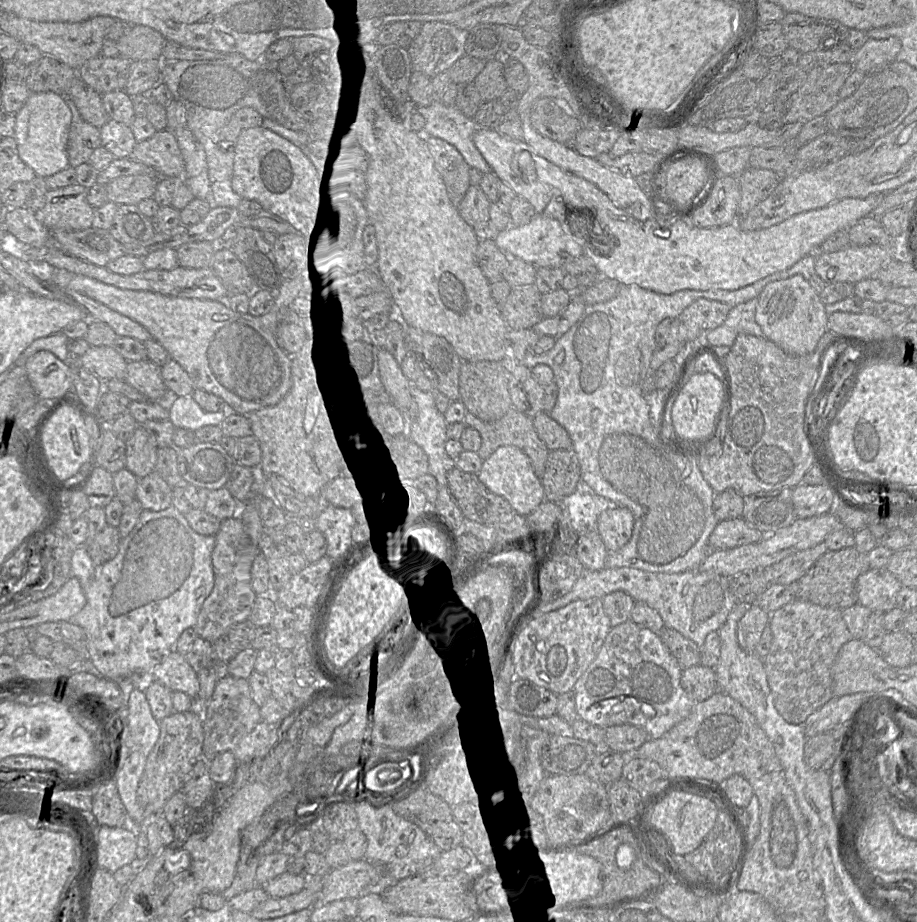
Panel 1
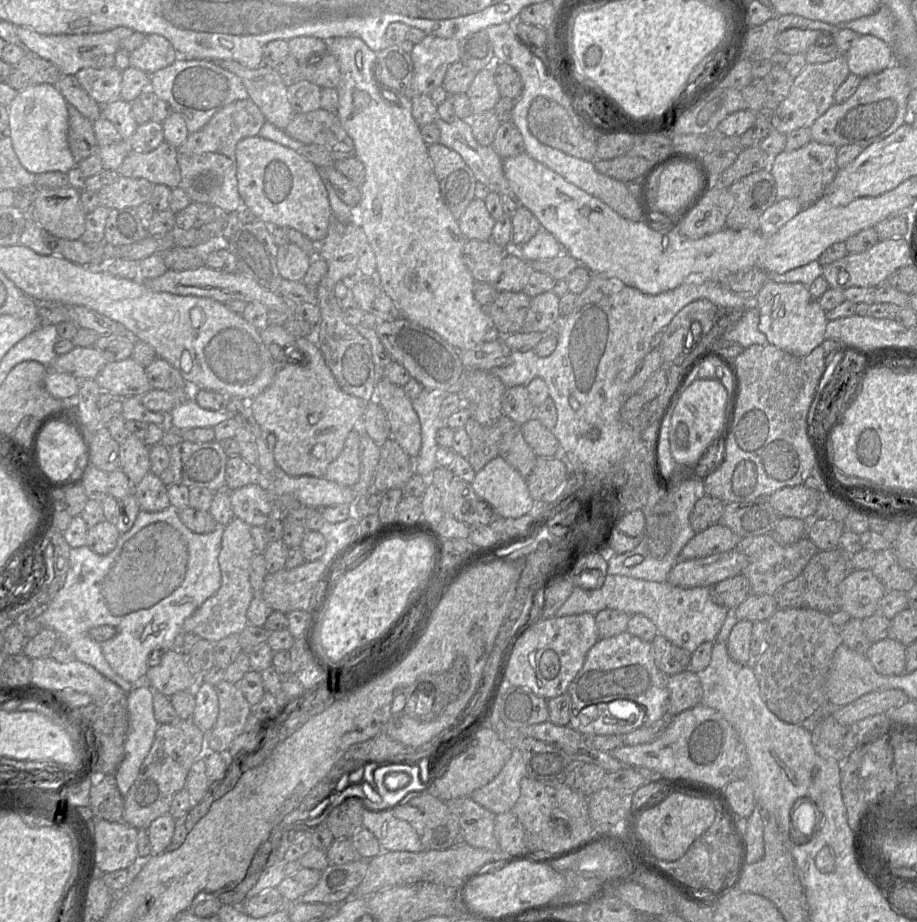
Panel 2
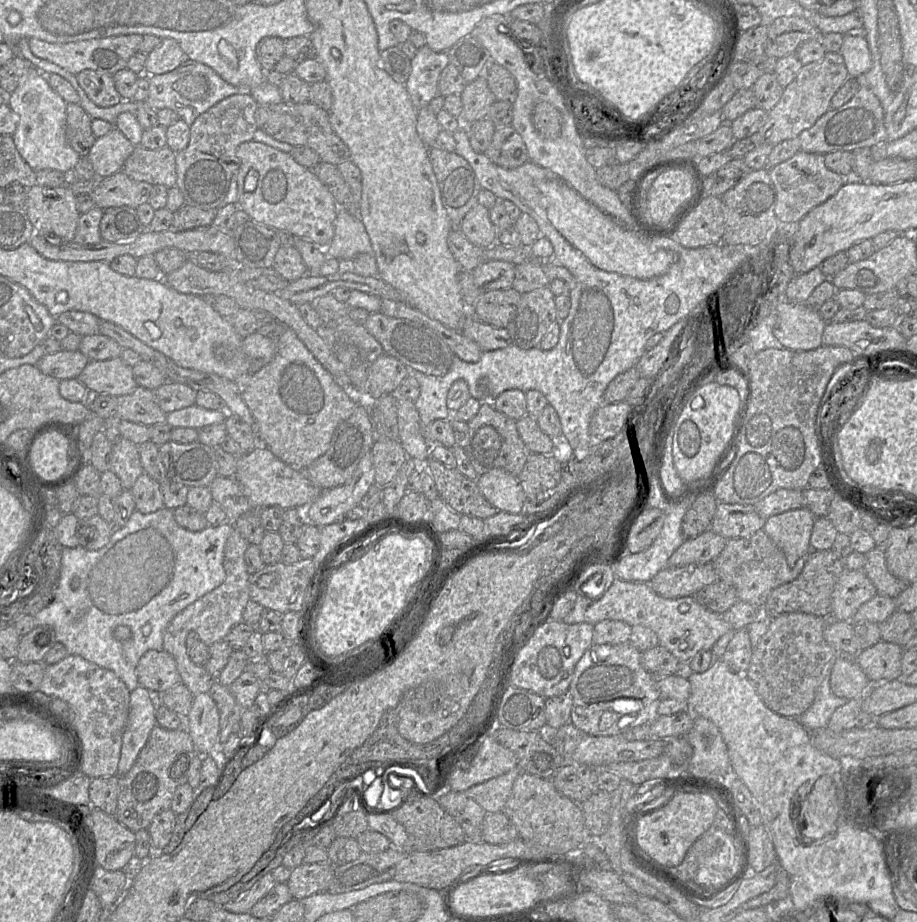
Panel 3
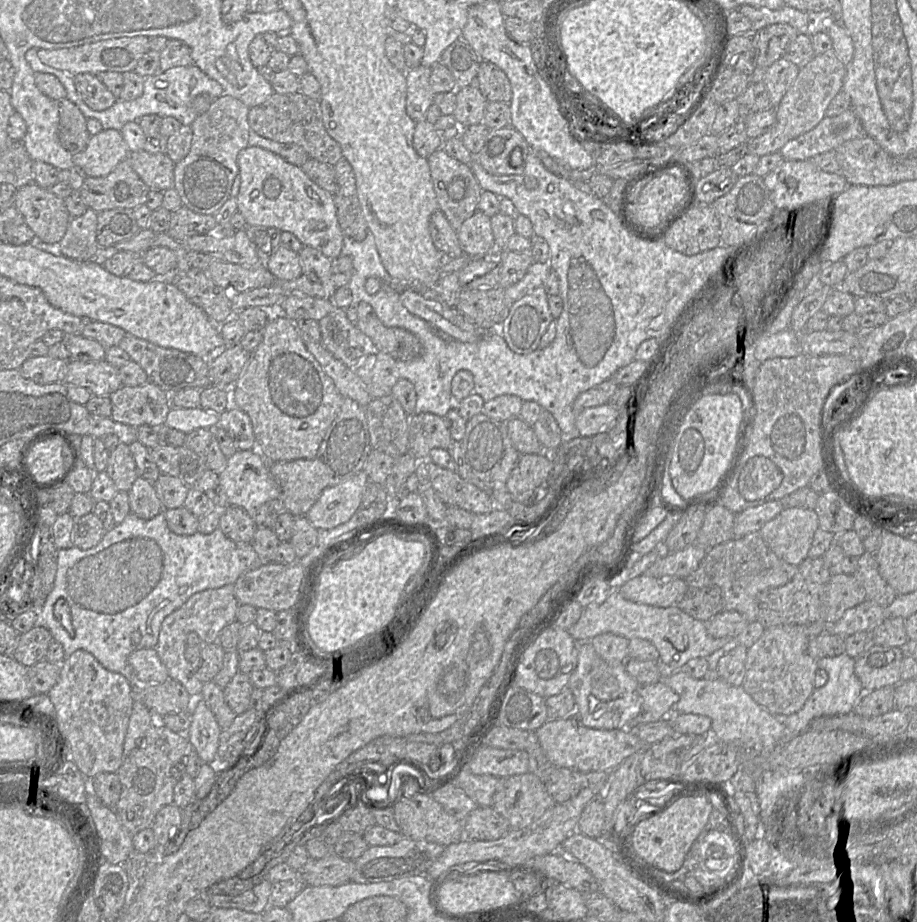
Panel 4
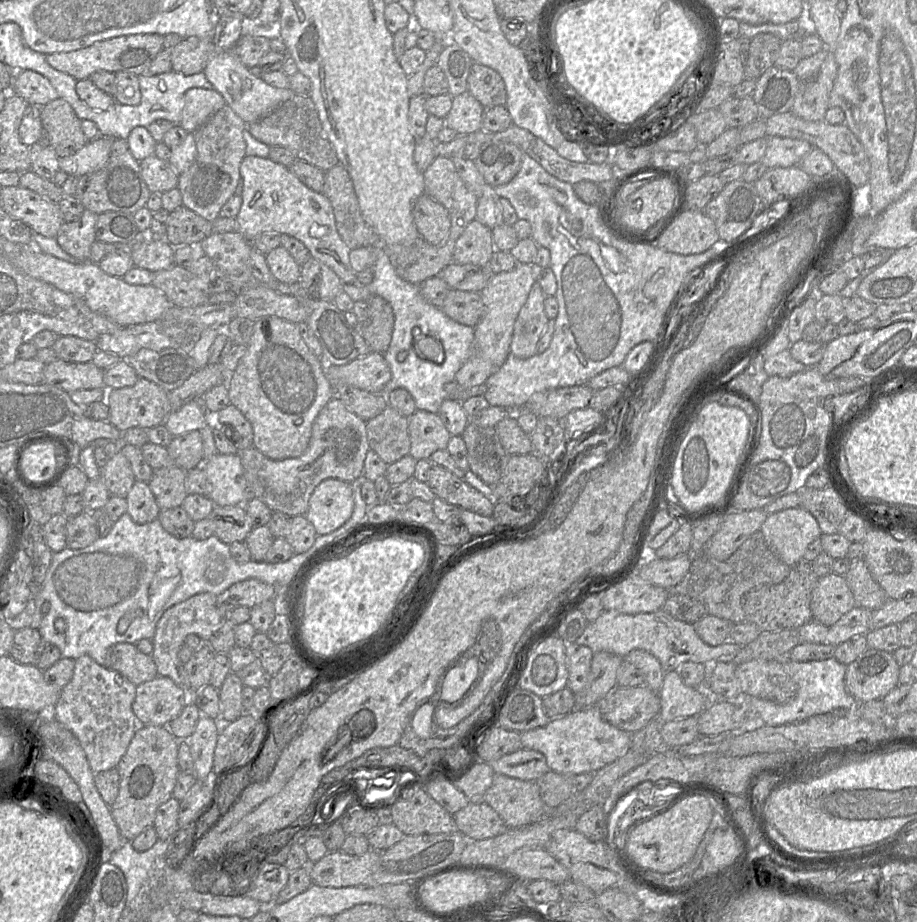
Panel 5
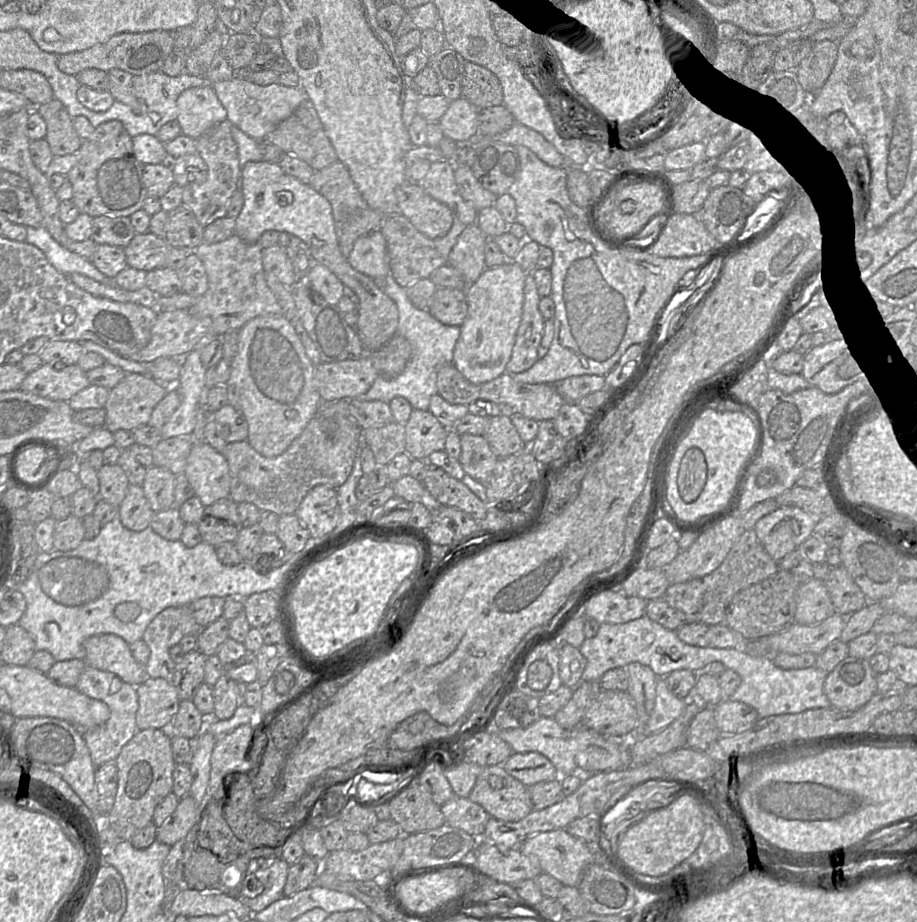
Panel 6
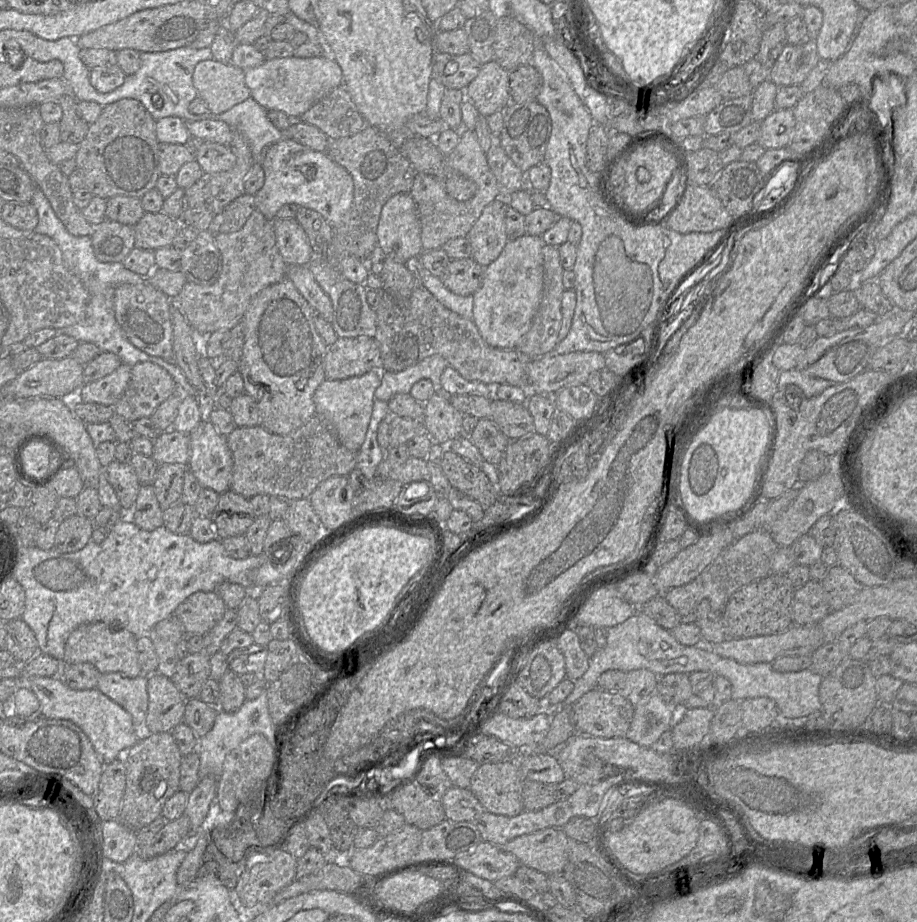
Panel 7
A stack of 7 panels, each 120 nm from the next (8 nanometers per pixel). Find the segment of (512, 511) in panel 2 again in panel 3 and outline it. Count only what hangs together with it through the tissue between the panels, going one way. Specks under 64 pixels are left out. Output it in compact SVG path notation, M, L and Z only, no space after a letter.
M494 468L479 476L477 487L484 498L497 509L509 514L520 514L525 493L517 477L504 469Z

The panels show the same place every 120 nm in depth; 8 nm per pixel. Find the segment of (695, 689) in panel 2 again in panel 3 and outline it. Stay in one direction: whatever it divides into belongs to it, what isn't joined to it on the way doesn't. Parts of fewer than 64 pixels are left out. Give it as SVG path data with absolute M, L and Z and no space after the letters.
M680 675L657 678L659 692L658 716L667 716L688 710L689 680Z

